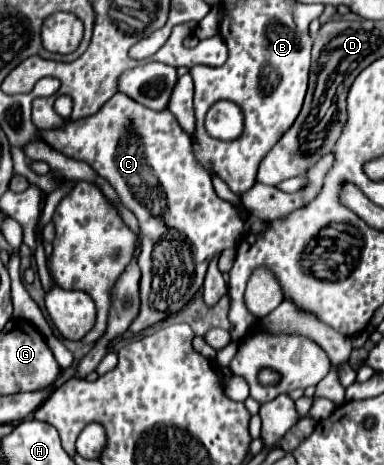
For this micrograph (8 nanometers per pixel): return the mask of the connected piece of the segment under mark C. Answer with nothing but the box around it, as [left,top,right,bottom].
[43,93,245,333]

